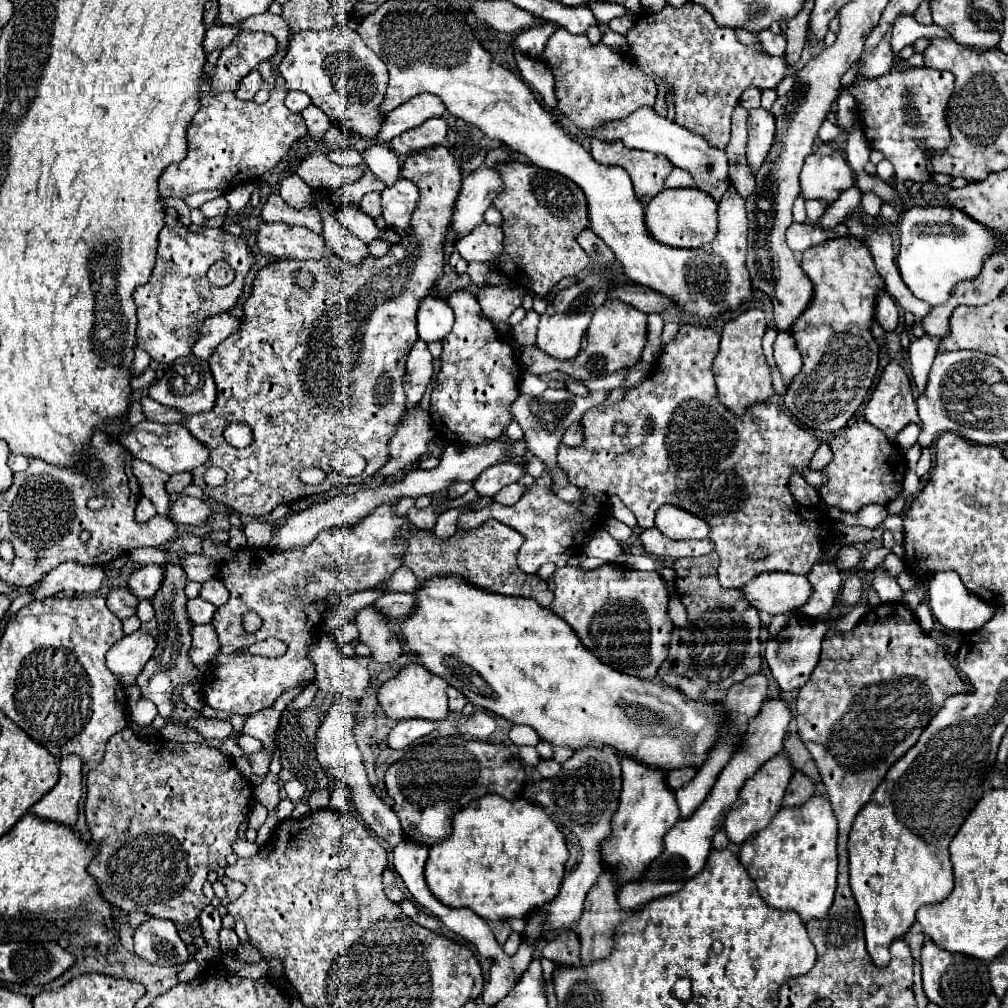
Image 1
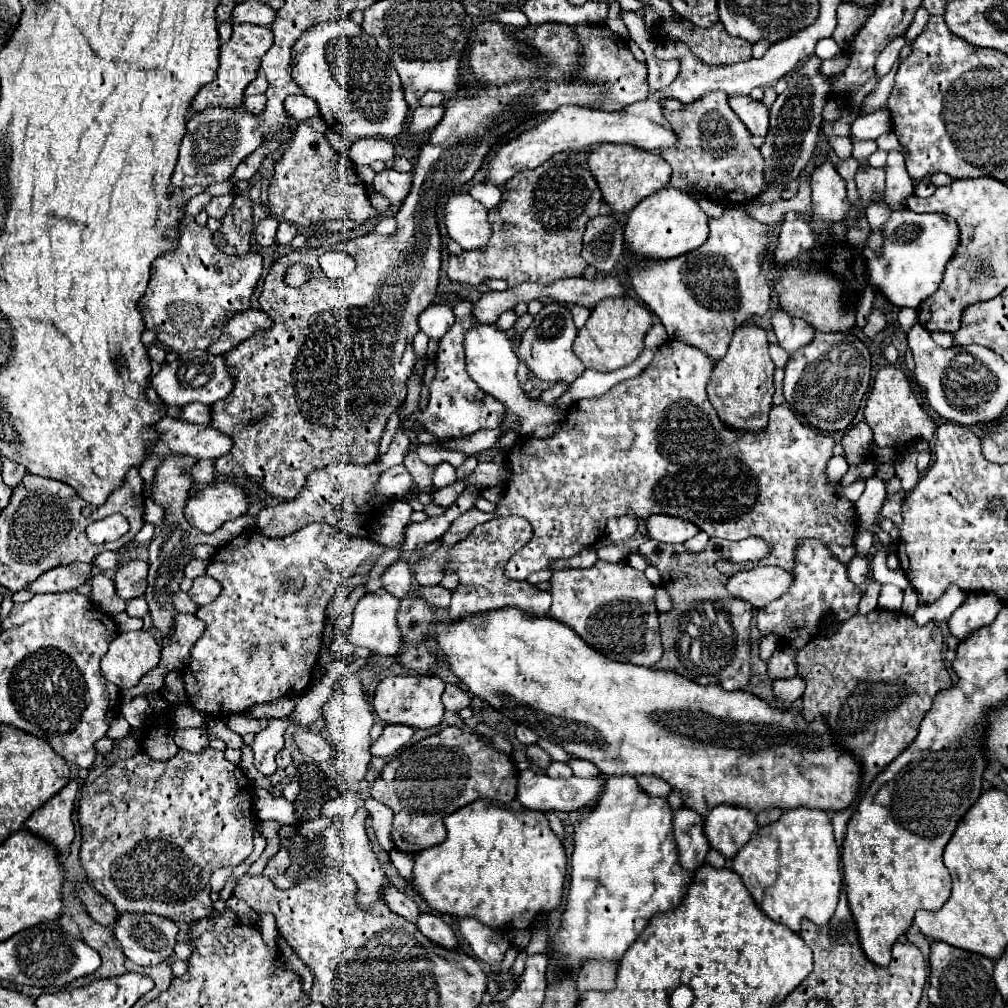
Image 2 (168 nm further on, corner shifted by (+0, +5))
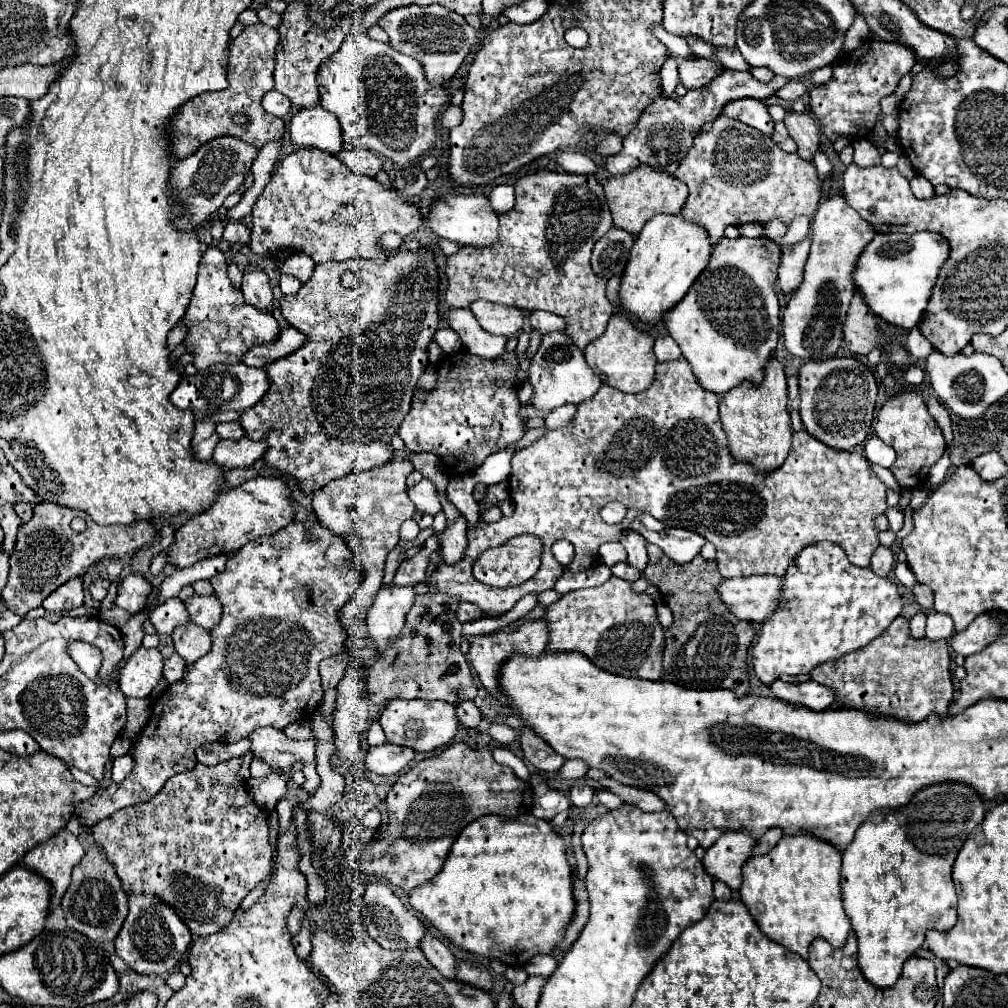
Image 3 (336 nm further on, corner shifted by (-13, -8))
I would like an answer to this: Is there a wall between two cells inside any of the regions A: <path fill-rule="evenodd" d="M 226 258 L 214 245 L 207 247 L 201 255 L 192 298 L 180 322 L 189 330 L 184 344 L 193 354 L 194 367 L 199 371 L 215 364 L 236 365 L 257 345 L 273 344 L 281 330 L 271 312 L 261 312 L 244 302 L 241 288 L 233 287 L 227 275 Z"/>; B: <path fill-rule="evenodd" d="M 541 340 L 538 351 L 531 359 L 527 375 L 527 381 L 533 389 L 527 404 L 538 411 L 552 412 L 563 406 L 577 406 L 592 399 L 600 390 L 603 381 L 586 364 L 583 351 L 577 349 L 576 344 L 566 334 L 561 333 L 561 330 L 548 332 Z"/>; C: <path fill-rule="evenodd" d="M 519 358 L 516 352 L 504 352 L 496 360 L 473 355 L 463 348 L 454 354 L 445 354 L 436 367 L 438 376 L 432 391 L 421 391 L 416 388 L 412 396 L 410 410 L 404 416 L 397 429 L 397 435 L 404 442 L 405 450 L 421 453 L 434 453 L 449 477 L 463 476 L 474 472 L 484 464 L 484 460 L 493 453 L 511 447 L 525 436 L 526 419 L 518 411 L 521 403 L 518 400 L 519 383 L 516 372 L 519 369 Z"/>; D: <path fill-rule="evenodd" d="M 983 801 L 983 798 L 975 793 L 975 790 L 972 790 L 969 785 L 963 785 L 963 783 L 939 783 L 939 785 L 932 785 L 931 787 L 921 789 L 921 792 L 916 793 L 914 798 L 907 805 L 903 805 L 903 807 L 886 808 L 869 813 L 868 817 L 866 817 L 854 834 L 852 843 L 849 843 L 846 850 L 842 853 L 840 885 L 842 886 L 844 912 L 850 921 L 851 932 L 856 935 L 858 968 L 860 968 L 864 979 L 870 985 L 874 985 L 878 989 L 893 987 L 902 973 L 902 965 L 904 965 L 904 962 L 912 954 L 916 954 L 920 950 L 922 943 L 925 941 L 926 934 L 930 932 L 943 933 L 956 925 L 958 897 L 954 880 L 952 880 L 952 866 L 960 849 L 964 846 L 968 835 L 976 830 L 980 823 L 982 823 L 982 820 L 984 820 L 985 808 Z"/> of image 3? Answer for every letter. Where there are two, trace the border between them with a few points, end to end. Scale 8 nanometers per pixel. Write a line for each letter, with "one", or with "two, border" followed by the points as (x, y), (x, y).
A: one
B: one
C: one
D: one

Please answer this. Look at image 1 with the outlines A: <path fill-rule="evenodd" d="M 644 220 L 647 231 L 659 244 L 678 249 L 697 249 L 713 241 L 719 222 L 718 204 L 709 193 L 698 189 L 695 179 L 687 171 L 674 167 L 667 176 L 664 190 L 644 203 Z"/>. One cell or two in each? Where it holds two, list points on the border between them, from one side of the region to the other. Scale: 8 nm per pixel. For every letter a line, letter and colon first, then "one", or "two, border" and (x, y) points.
A: two, border (664, 188), (681, 187), (697, 188)

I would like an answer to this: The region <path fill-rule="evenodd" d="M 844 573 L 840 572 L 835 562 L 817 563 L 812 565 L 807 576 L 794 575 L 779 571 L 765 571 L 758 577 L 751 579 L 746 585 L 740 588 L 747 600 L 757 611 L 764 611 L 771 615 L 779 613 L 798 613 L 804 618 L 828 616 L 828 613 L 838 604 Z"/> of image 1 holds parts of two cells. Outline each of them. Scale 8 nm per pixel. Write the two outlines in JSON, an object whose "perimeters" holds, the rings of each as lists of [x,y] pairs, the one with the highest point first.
{"perimeters":[[[[835,562],[817,563],[812,565],[806,577],[812,593],[807,602],[798,608],[797,613],[814,620],[816,617],[826,618],[839,602],[844,573],[839,571]]],[[[765,571],[740,588],[757,611],[771,615],[797,613],[798,608],[811,597],[812,588],[806,576]]]]}

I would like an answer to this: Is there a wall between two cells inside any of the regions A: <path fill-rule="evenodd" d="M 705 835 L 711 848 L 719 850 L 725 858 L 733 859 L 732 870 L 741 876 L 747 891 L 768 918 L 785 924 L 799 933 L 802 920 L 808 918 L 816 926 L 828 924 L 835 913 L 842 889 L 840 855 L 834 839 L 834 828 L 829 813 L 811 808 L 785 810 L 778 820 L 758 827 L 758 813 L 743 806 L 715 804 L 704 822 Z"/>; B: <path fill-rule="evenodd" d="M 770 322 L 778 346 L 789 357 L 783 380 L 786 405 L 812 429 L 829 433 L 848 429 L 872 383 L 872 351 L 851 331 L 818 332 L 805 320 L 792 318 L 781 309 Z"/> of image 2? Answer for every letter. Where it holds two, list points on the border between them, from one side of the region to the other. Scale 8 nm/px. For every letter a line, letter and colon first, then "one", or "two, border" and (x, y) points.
A: two, border (757, 826), (752, 831), (750, 838), (733, 858)
B: two, border (815, 330), (809, 342), (789, 357)

